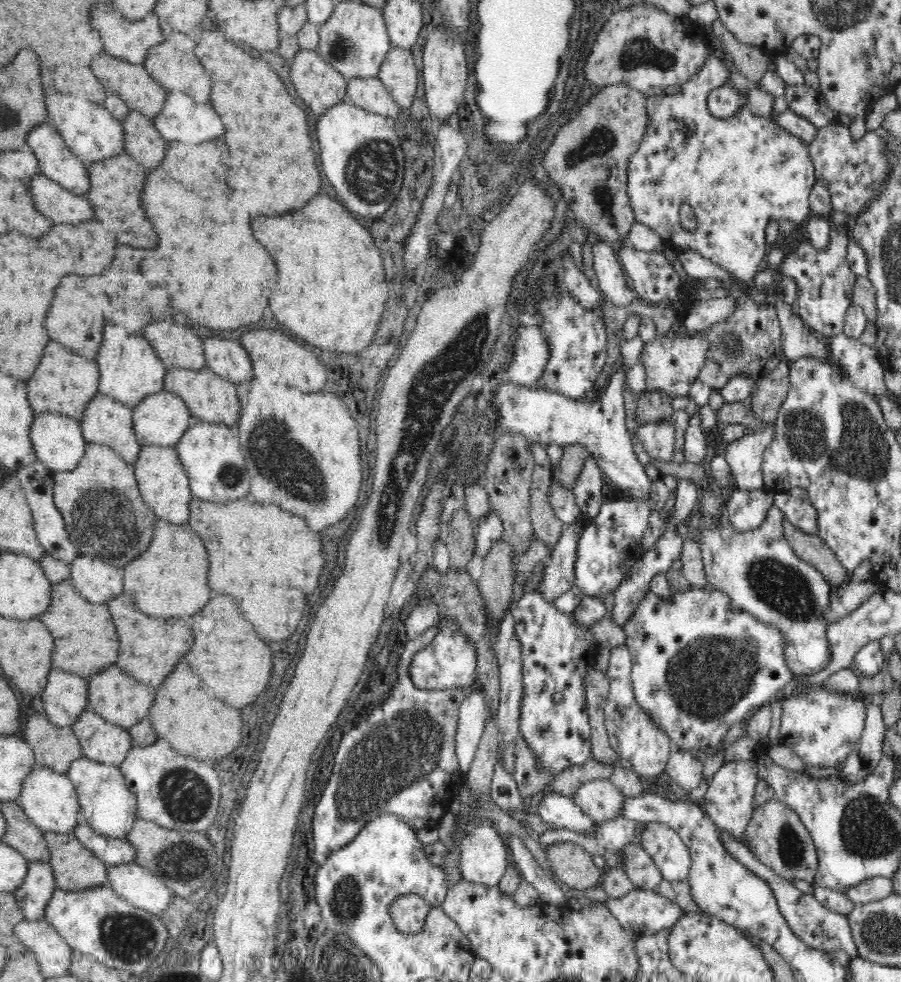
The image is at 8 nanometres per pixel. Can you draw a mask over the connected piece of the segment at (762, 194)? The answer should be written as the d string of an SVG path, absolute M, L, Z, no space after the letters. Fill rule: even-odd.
M708 56L704 60L704 64L700 66L700 70L696 72L690 78L689 82L686 82L680 90L680 94L674 95L662 95L662 100L658 104L650 104L650 110L654 110L654 120L650 118L648 114L649 123L640 146L634 155L631 156L627 164L627 195L633 212L635 213L634 221L654 231L667 245L667 250L673 253L677 253L681 250L691 248L699 252L706 260L711 260L714 264L720 266L720 268L728 269L728 272L734 272L736 276L742 277L744 281L752 281L759 269L764 265L763 260L766 256L766 227L770 222L792 221L799 232L802 231L804 225L809 220L811 215L811 209L809 208L809 194L814 186L815 178L815 165L811 160L808 144L802 142L802 139L794 136L794 134L786 131L786 129L776 125L772 121L772 116L761 117L756 116L750 109L746 108L741 114L732 115L726 118L716 118L712 116L709 108L706 106L706 98L708 93L715 88L724 87L730 79L731 73L726 67L726 63L718 57ZM682 204L688 204L694 215L696 215L696 221L698 227L694 232L686 231L682 228L680 223L680 206Z

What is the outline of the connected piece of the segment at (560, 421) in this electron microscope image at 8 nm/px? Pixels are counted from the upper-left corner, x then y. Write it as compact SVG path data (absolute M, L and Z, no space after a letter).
M640 335L629 338L621 346L622 368L612 373L605 393L598 401L588 404L581 400L569 399L554 391L541 391L518 383L506 382L496 392L496 408L500 412L498 430L514 430L533 443L556 444L562 447L578 444L587 449L589 455L608 478L620 489L628 490L632 496L650 497L652 480L644 471L634 452L631 437L626 428L624 397L622 396L625 372L639 362L644 341Z

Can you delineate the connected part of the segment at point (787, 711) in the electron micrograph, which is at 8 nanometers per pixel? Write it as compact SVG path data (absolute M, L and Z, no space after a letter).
M814 688L808 694L796 694L796 696L783 698L779 728L782 734L780 742L788 745L802 759L804 767L842 765L856 743L862 738L866 715L867 708L864 706L864 702L857 700L854 695Z

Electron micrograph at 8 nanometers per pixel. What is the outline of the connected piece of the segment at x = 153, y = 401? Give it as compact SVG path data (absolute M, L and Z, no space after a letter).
M164 389L149 393L132 410L133 432L142 446L176 448L194 420L184 401L176 393Z

